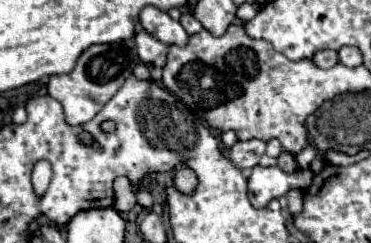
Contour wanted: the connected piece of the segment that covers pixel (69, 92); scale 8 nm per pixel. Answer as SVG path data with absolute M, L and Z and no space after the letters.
M124 44L90 46L88 50L82 52L76 68L70 74L50 78L48 94L62 104L66 122L72 126L80 126L92 120L100 112L100 108L118 92L118 88L126 82L126 78L132 76L134 64L136 56Z

